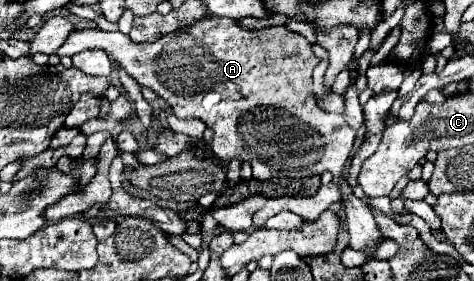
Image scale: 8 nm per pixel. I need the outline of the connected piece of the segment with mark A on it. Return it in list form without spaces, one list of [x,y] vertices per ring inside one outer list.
[[[206,16],[200,24],[184,28],[184,32],[170,32],[156,42],[136,44],[122,32],[104,32],[100,28],[86,28],[70,32],[68,40],[54,52],[56,56],[74,56],[82,50],[100,48],[104,50],[118,66],[122,66],[140,86],[146,86],[164,98],[174,116],[178,118],[198,118],[214,132],[212,152],[230,162],[234,158],[248,162],[252,166],[256,180],[274,180],[274,178],[306,178],[312,174],[322,174],[324,170],[332,172],[334,184],[340,188],[342,204],[346,210],[346,224],[350,232],[350,244],[354,250],[370,250],[368,258],[374,256],[380,232],[374,220],[372,210],[352,194],[352,188],[346,178],[342,178],[344,164],[350,156],[356,132],[346,124],[338,114],[328,114],[316,104],[316,94],[312,90],[312,70],[320,62],[314,56],[312,44],[284,26],[272,26],[262,30],[240,28],[232,18]]]

